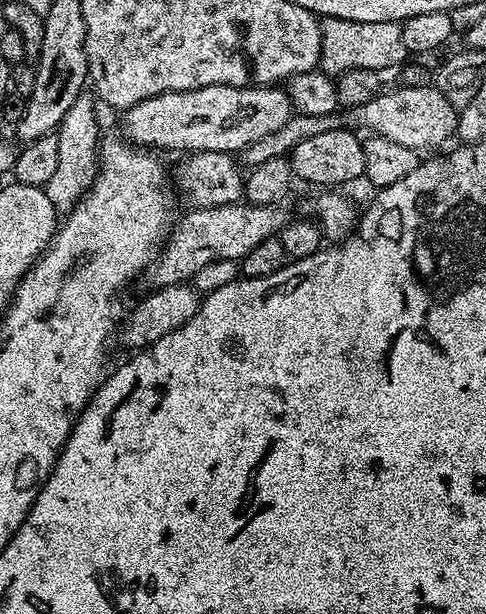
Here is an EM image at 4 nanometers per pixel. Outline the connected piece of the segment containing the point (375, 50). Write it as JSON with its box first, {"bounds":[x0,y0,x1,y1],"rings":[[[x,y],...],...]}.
{"bounds":[319,18,410,76],"rings":[[[324,18],[320,24],[322,32],[322,52],[319,69],[329,76],[339,76],[354,68],[366,68],[385,72],[391,66],[403,67],[410,55],[406,43],[402,40],[402,28],[398,22],[363,22],[362,20],[342,20],[341,18]]]}

